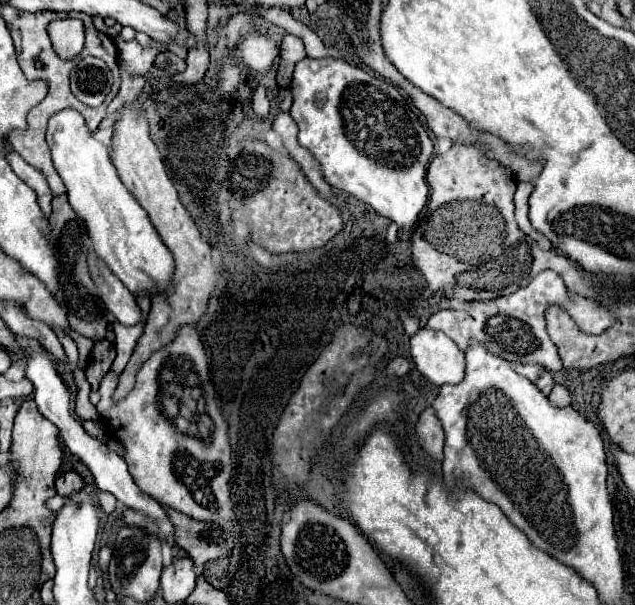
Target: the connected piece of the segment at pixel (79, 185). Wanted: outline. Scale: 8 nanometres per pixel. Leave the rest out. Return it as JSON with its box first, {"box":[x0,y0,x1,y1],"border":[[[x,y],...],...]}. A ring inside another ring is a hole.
{"box":[46,109,174,295],"border":[[[64,109],[64,111],[50,117],[46,141],[48,141],[50,151],[52,151],[54,167],[56,167],[58,175],[62,177],[62,181],[66,185],[68,201],[70,201],[74,213],[84,221],[98,257],[104,259],[104,263],[112,269],[112,273],[134,295],[138,295],[142,291],[152,295],[154,291],[166,289],[168,287],[166,283],[170,283],[170,277],[172,277],[172,271],[174,271],[174,259],[172,259],[170,251],[166,249],[166,245],[160,241],[160,235],[154,231],[150,217],[146,215],[146,211],[142,211],[142,205],[136,203],[134,195],[130,195],[128,187],[118,179],[118,173],[116,173],[116,169],[114,169],[114,165],[108,157],[108,147],[92,137],[82,115],[76,113],[74,109]]]}

